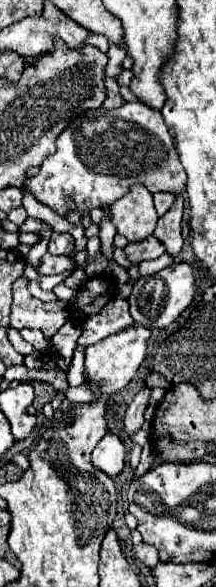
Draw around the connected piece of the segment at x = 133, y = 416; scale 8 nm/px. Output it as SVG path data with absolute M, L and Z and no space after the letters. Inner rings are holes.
M142 388L136 398L132 400L132 404L126 410L124 416L124 430L128 434L128 438L132 438L144 424L144 410L148 406L148 396L150 396L150 388Z

